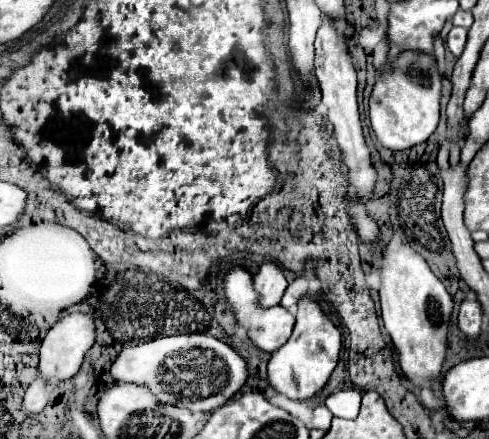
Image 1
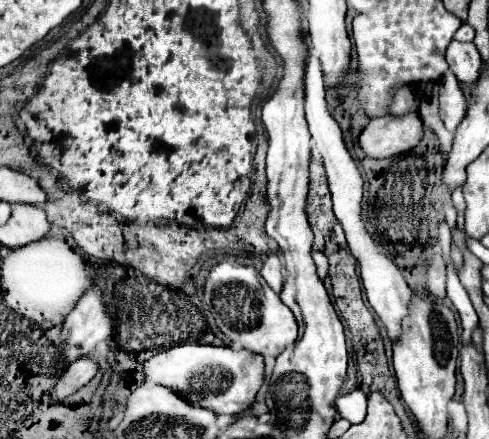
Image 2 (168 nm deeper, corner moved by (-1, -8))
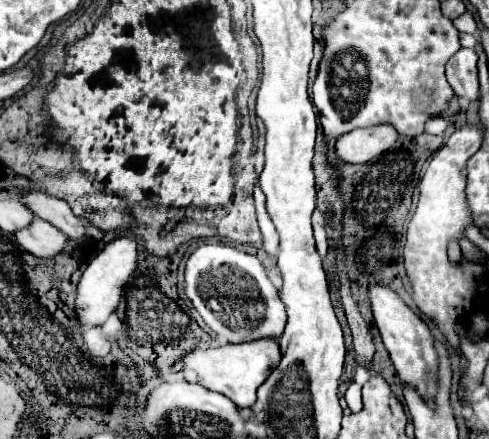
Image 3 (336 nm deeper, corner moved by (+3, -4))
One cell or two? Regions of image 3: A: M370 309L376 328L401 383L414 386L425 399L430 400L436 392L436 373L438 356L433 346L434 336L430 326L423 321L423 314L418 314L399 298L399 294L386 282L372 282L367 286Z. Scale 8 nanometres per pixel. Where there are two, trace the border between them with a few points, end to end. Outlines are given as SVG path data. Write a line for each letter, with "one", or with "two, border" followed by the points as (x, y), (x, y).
A: one

